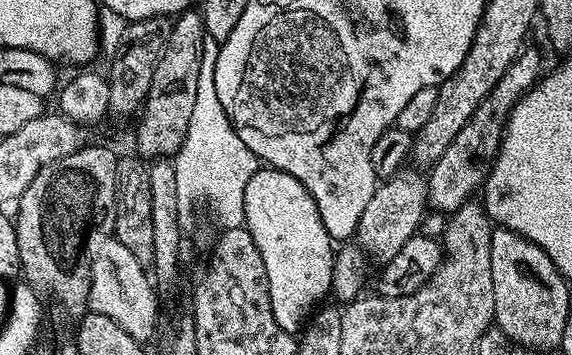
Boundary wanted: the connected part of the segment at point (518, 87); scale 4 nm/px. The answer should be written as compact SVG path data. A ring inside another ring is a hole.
M528 51L518 53L511 67L507 67L503 79L499 79L493 90L483 99L483 103L475 107L475 115L471 115L471 119L463 123L459 135L451 139L447 151L443 151L443 155L439 155L439 159L428 170L425 186L426 202L430 210L444 215L453 213L476 194L473 193L476 189L478 192L484 186L485 174L497 158L497 148L501 145L501 136L505 134L505 121L510 111L518 99L537 84L542 73L539 54Z

